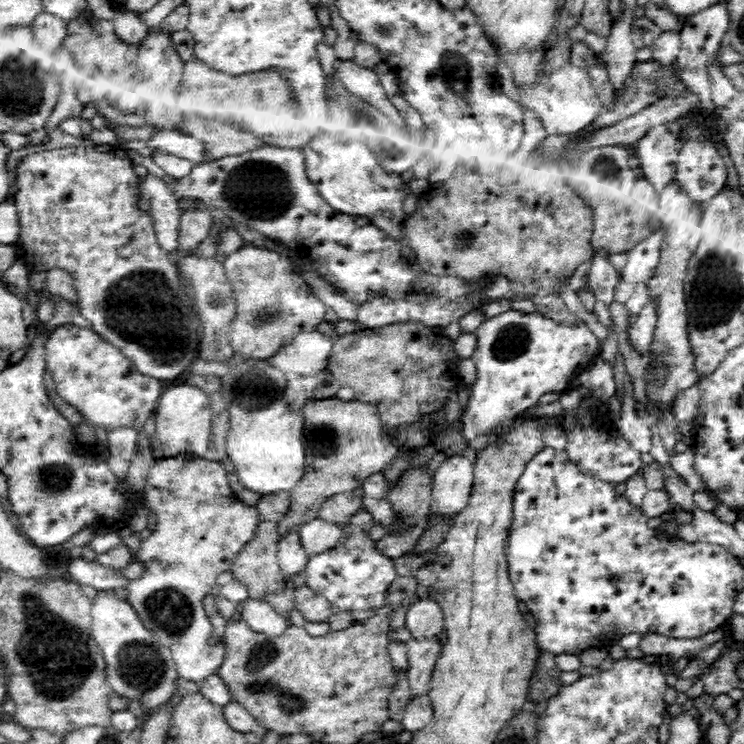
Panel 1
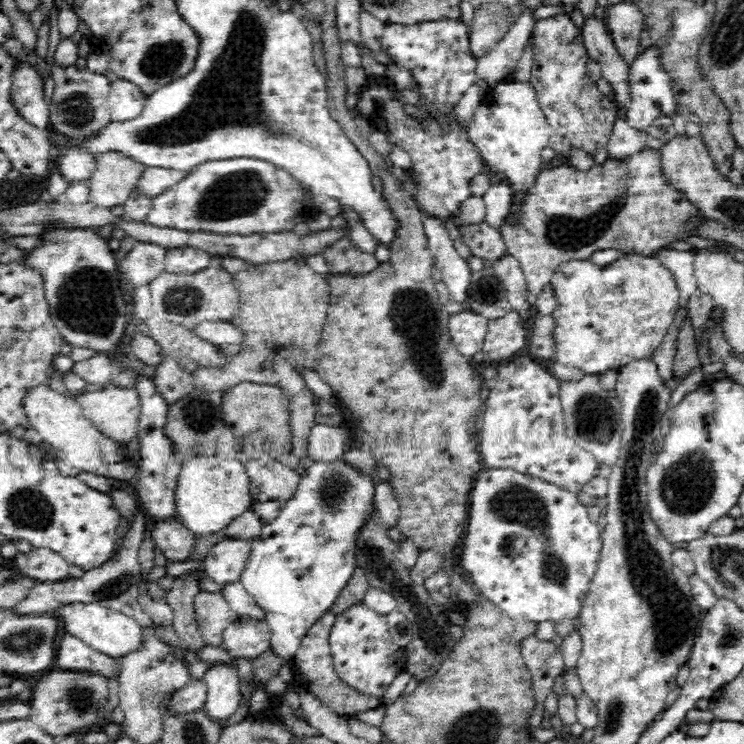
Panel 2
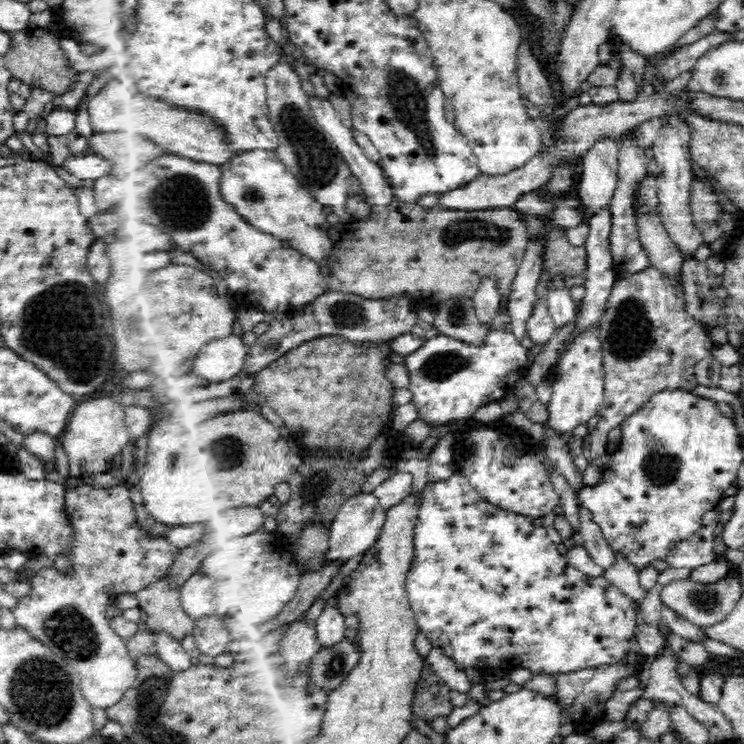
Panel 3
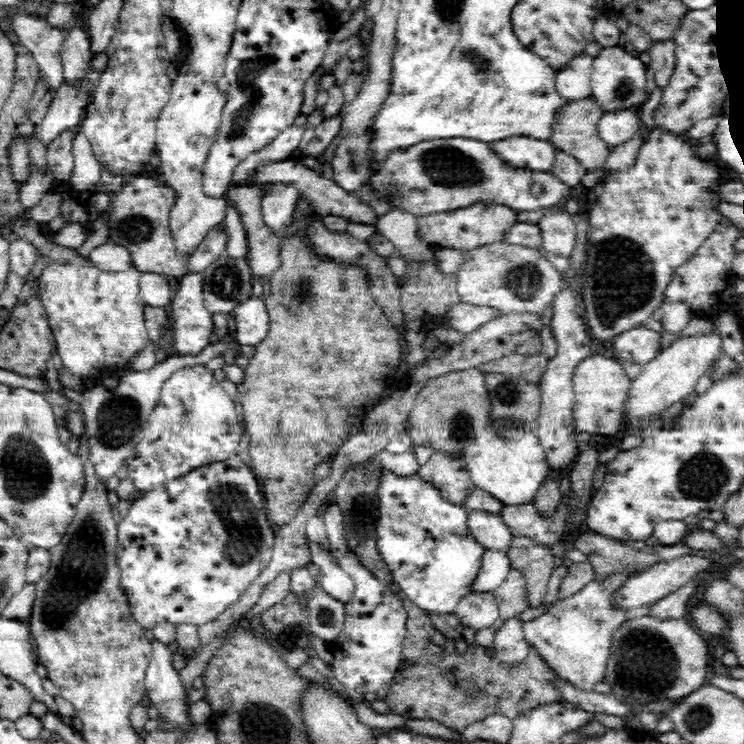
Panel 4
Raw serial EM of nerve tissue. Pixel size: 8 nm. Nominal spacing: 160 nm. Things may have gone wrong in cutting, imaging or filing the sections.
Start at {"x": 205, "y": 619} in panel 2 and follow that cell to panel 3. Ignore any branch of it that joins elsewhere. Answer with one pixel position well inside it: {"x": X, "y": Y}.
{"x": 162, "y": 602}

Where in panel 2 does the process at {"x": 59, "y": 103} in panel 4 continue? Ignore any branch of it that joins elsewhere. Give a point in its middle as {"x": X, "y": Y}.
{"x": 597, "y": 38}

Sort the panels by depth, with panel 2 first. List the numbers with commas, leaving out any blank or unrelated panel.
2, 4, 3, 1

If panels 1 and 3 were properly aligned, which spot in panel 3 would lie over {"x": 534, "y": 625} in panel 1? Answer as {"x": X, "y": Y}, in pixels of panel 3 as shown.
{"x": 433, "y": 651}

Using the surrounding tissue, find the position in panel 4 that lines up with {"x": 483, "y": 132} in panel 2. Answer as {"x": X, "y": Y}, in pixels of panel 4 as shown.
{"x": 220, "y": 124}

